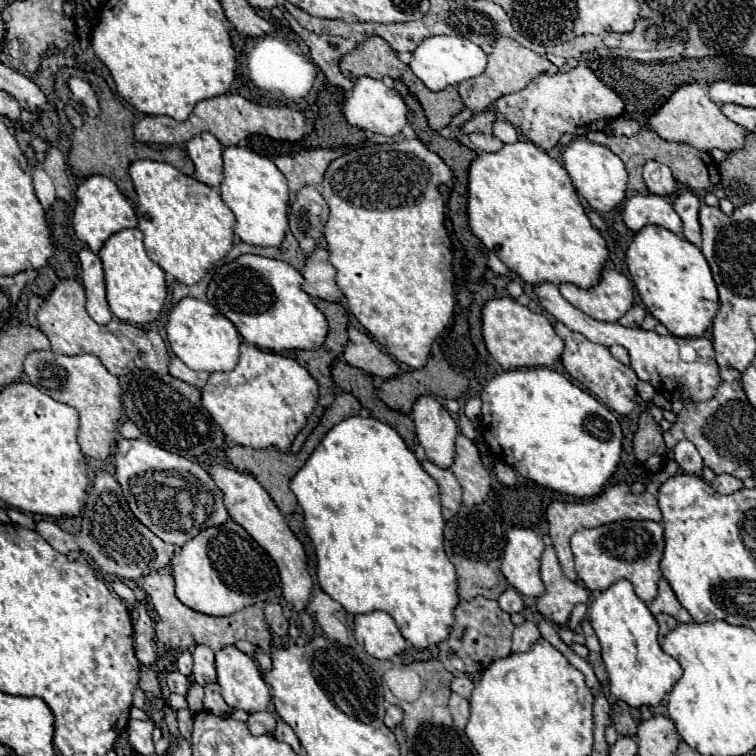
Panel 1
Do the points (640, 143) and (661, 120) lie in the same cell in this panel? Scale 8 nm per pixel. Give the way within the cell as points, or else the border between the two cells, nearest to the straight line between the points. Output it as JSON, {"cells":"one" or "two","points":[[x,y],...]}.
{"cells":"two","points":[[603,128],[608,135],[628,137],[647,129],[660,136],[663,140],[667,140],[667,142],[687,143],[697,150],[711,153]]}

